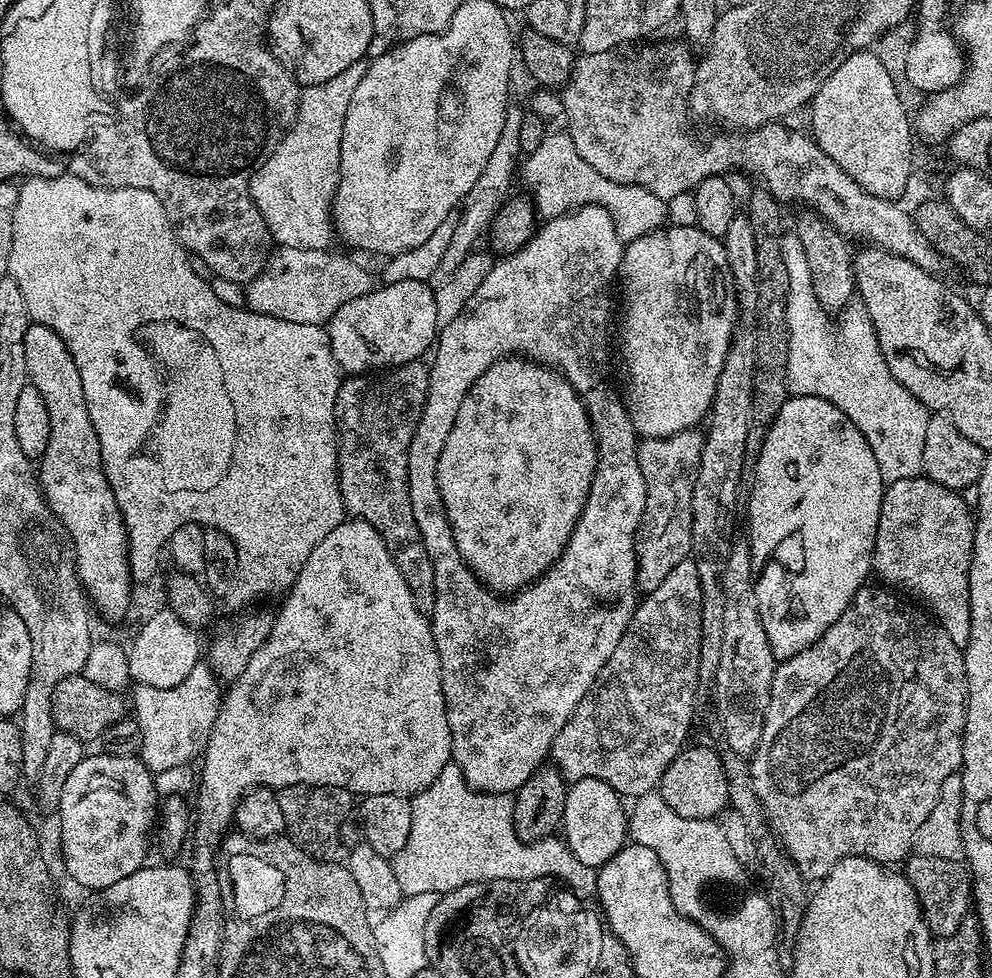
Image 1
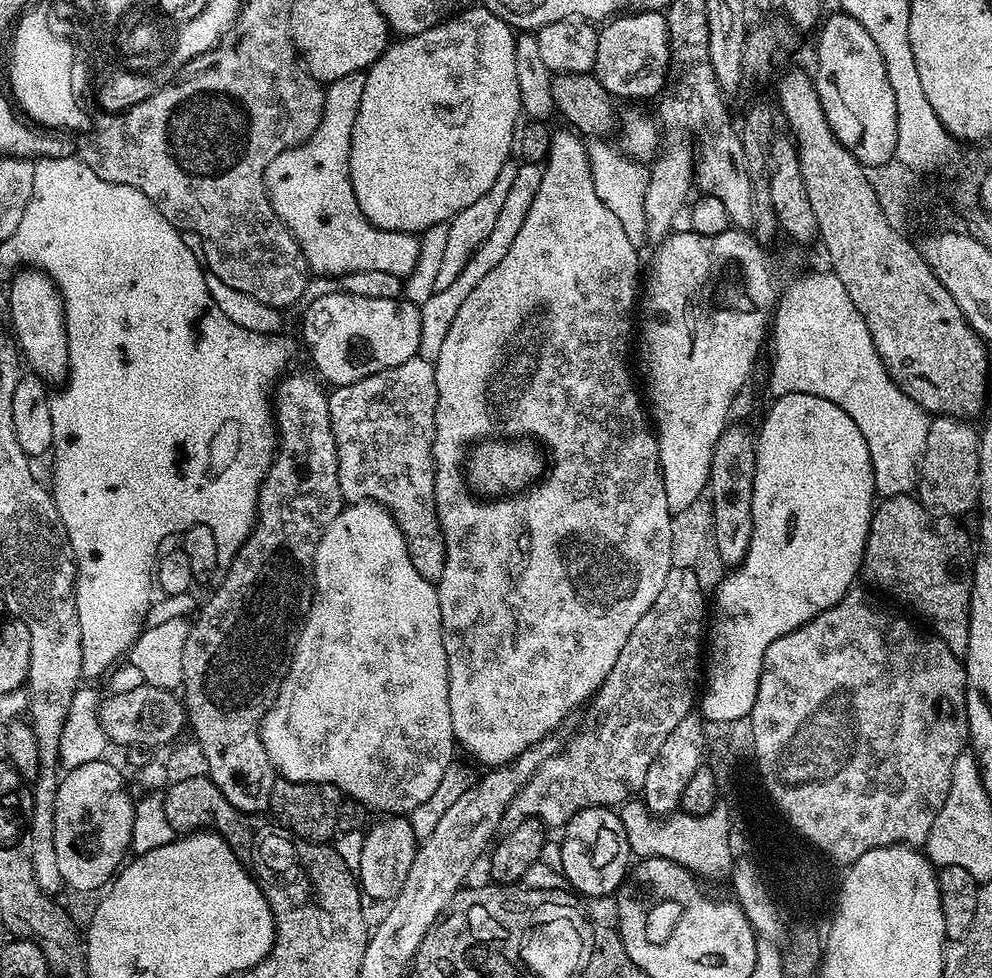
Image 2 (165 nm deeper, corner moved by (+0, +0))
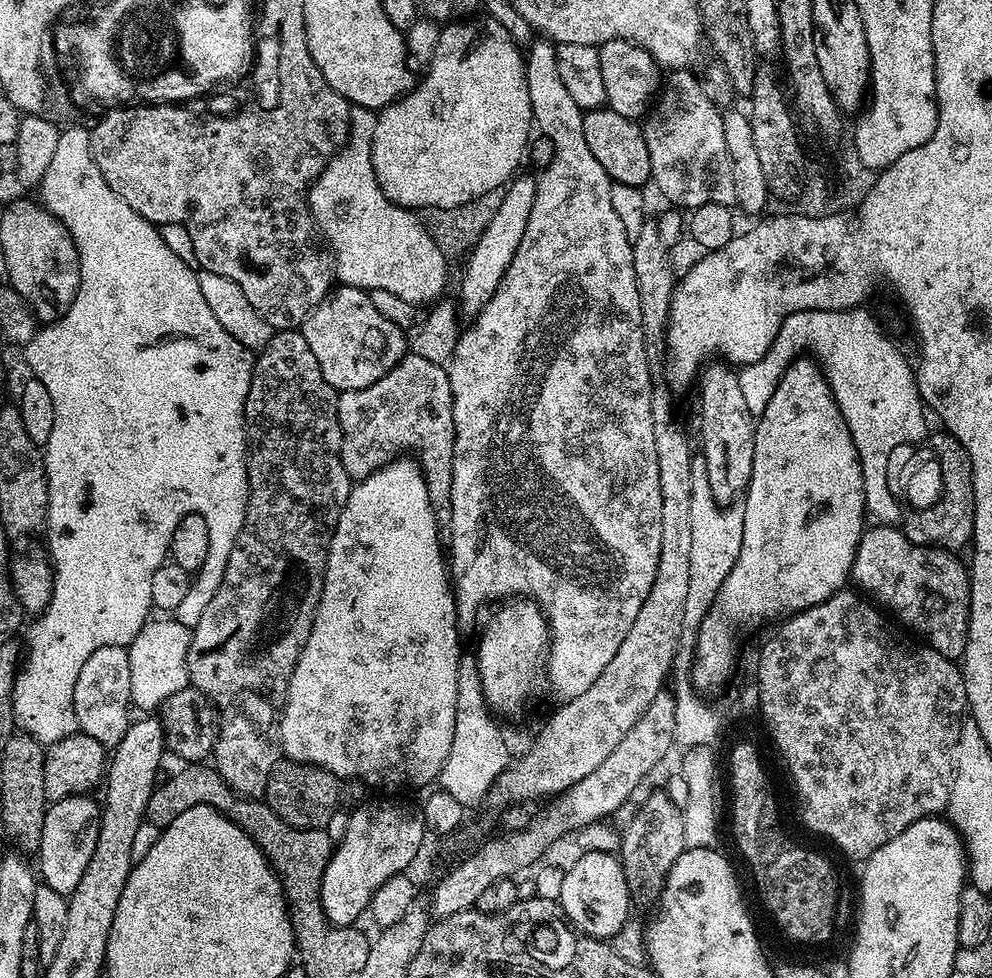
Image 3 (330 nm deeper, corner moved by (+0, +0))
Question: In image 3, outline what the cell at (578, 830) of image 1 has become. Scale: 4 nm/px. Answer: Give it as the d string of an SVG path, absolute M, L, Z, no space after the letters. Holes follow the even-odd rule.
M584 850L580 857L568 864L567 875L562 880L560 909L569 924L581 934L591 934L596 940L611 941L612 936L630 917L630 897L626 874L619 859L605 850Z

